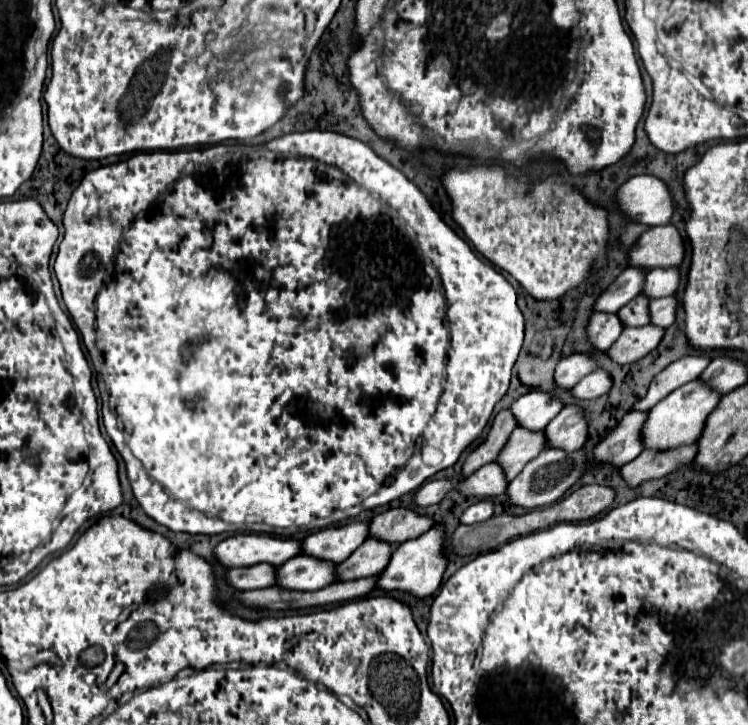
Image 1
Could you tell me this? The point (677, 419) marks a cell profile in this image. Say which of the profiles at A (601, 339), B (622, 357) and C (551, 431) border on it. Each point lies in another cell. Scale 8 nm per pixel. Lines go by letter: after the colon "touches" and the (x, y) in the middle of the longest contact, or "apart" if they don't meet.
A: apart
B: apart
C: apart

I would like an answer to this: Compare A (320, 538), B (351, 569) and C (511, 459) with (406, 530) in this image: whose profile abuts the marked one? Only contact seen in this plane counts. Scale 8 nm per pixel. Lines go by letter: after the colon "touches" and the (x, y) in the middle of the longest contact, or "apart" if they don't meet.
A: touches (367, 529)
B: touches (381, 540)
C: apart

